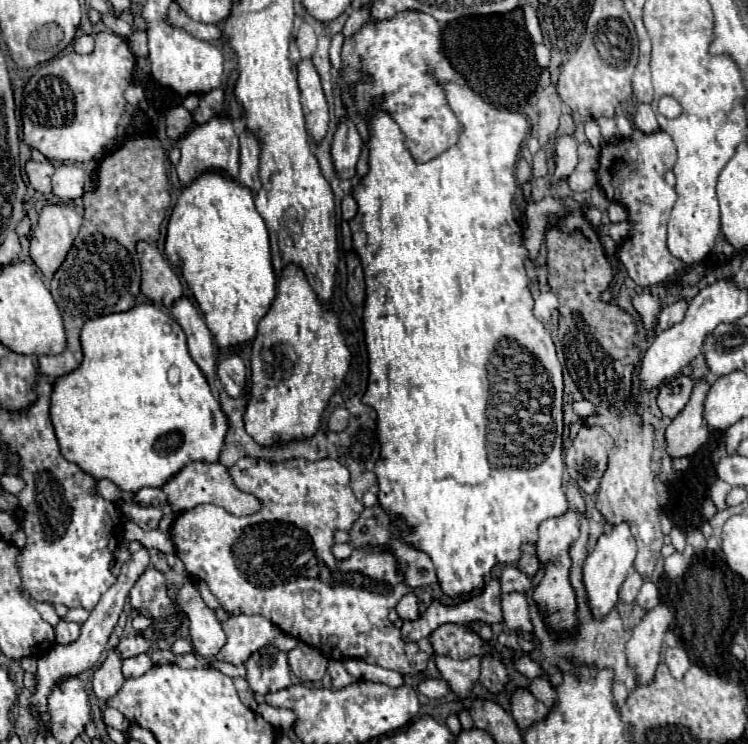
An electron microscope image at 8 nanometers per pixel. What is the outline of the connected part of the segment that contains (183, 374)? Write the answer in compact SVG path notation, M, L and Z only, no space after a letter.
M153 303L135 305L133 309L129 309L125 313L111 313L111 315L105 315L105 317L95 317L95 319L89 319L83 325L81 345L83 345L83 355L85 355L81 365L75 371L57 377L55 385L53 385L53 391L51 391L49 415L51 415L51 423L55 427L59 447L61 447L61 455L67 461L79 465L81 471L85 471L87 475L91 475L95 479L99 479L99 477L111 479L121 491L137 493L143 487L163 487L173 475L177 475L191 461L209 461L209 463L213 463L213 461L219 459L223 439L225 439L225 433L227 433L227 421L225 421L225 415L221 411L219 401L213 397L213 393L209 389L209 383L207 383L205 375L199 371L195 361L189 357L185 333L183 333L183 329L179 327L179 323L173 317L163 313L163 309L155 307Z

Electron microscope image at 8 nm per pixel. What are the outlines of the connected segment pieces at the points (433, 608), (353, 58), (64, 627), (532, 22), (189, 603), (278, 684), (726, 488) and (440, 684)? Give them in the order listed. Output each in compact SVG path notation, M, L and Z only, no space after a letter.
M489 579L479 595L461 601L459 605L443 605L433 599L427 611L419 615L417 621L403 623L403 639L419 641L423 637L429 637L443 623L499 623L503 619L499 599L501 591L497 579Z
M403 11L393 19L365 25L355 37L343 43L341 57L343 57L343 83L351 89L359 113L367 117L371 105L389 111L393 119L399 123L401 131L405 133L407 147L415 155L415 159L419 161L433 159L435 155L447 151L447 147L455 145L455 139L459 137L459 121L455 119L455 115L451 115L451 109L447 107L447 99L443 95L443 83L455 81L457 73L451 67L449 59L441 53L441 29L431 15L421 11Z
M59 621L59 625L55 627L55 635L57 635L57 643L59 645L69 645L69 643L77 641L79 625L77 623L67 623L67 621Z
M523 5L523 11L525 11L525 27L527 27L533 43L541 43L543 37L541 37L541 29L539 29L539 21L537 21L535 9L531 9L529 5Z
M187 580L176 596L181 609L189 617L189 633L193 647L201 657L215 657L225 645L225 633L213 609L209 609L200 593L190 580Z
M267 645L261 651L253 653L247 659L245 669L245 679L255 693L275 693L291 685L287 655L273 645Z
M717 479L713 485L711 485L711 499L713 499L713 503L717 505L717 509L725 509L727 505L725 505L725 495L731 491L731 485L729 483L725 483L725 481L721 481L721 479Z
M425 679L421 685L419 685L419 691L423 695L427 695L429 699L441 699L447 695L449 691L449 683L443 681L443 679Z

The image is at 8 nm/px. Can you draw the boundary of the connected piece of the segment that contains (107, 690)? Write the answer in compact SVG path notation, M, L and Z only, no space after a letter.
M111 651L109 657L103 661L103 665L95 671L93 681L91 681L97 699L109 701L119 691L123 681L125 679L123 679L123 673L121 673L121 659L115 651Z

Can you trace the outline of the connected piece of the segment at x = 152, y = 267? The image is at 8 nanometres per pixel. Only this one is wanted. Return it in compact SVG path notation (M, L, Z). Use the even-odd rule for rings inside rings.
M137 243L141 261L141 293L155 305L171 307L183 293L181 281L155 245Z

